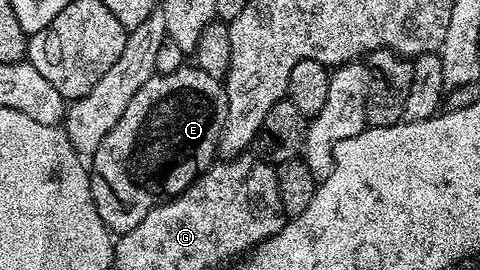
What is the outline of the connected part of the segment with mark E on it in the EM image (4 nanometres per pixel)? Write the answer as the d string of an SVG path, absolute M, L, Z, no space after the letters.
M184 65L173 73L156 73L149 77L133 94L117 125L105 135L89 159L91 196L107 230L116 236L129 233L129 229L141 225L145 213L159 203L176 199L203 172L209 170L219 154L219 142L228 113L226 86L197 66Z

